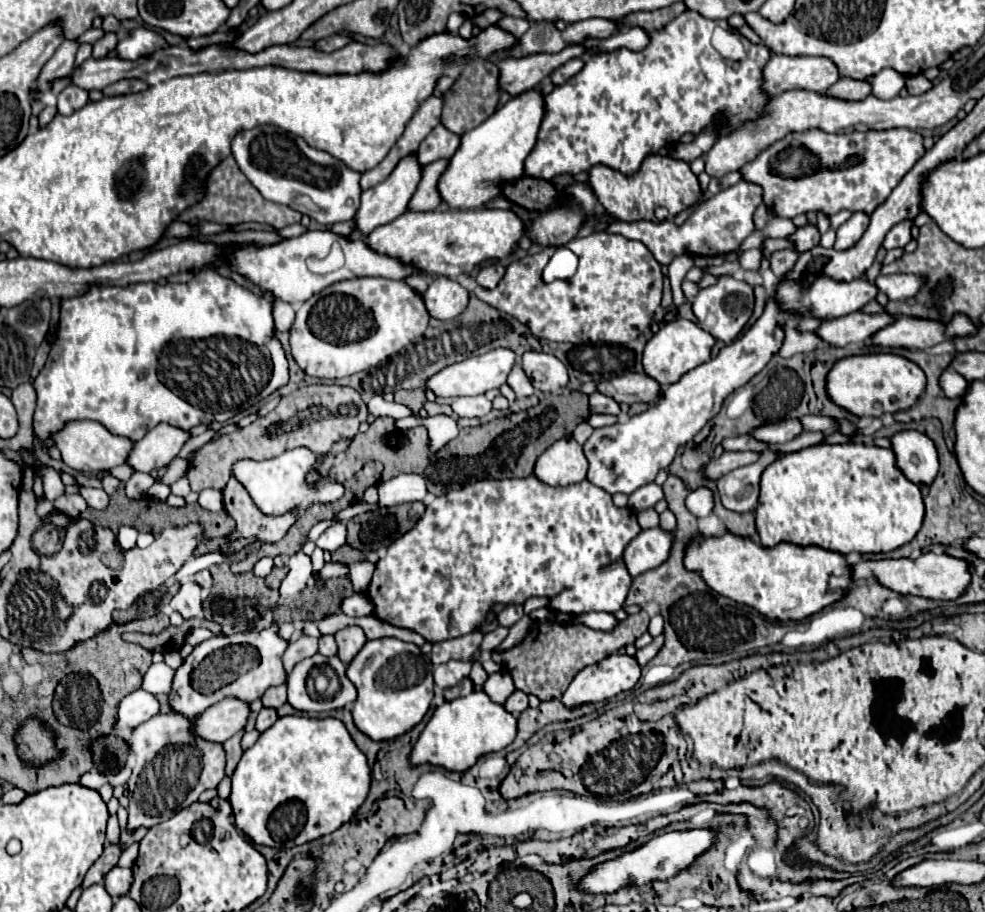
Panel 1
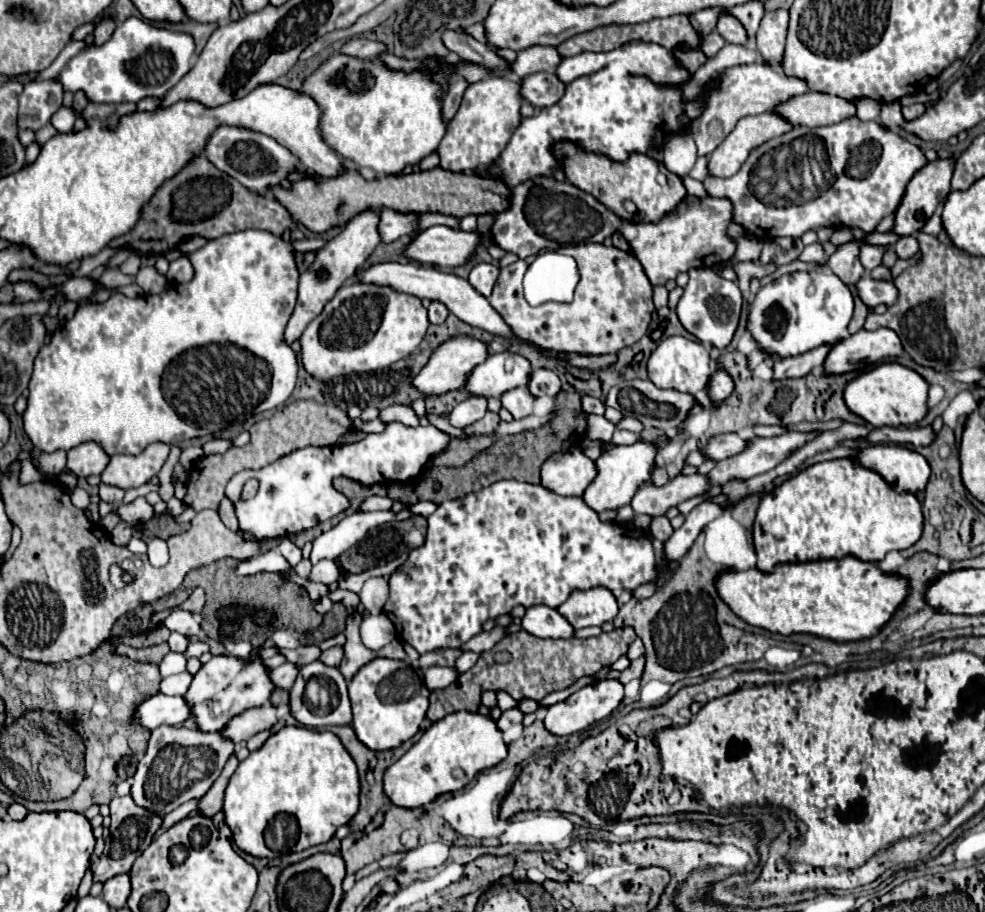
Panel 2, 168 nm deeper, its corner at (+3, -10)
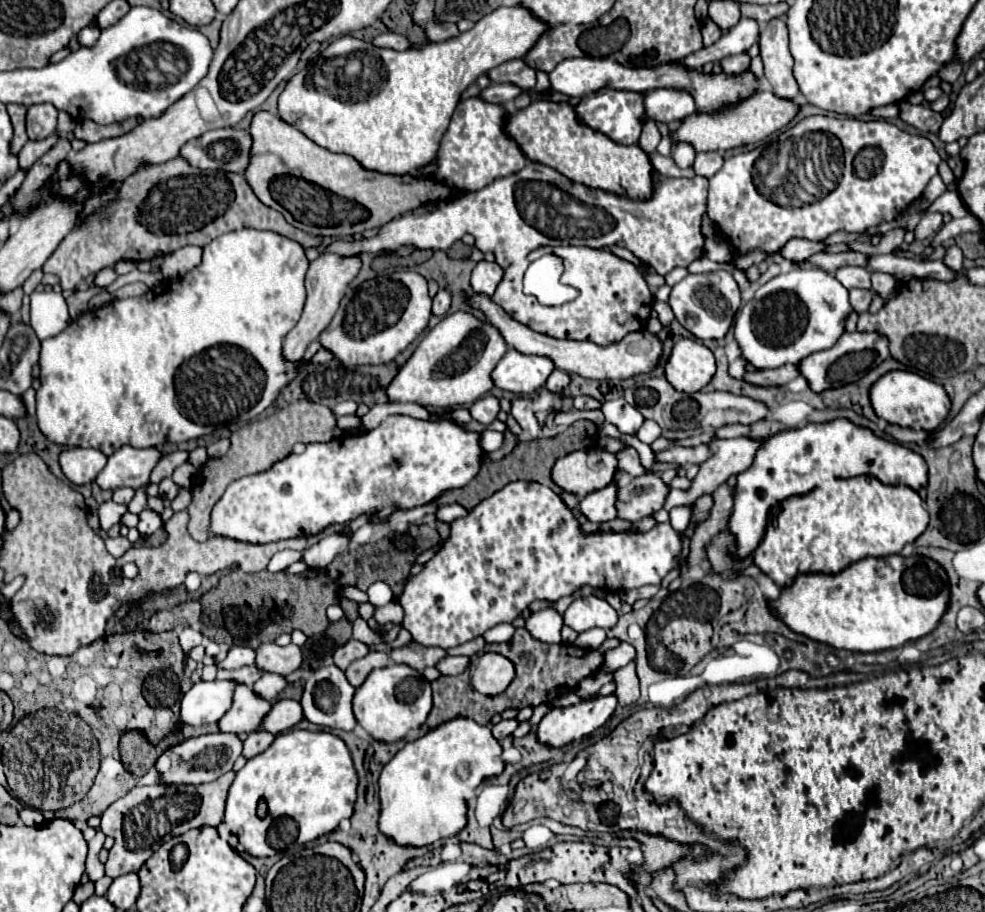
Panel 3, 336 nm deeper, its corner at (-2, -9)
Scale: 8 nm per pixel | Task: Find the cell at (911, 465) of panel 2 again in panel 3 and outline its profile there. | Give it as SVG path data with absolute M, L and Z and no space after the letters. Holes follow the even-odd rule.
M835 419L829 423L809 423L801 429L781 431L773 437L767 437L753 465L737 475L737 497L733 515L729 519L729 531L735 535L737 555L745 557L757 549L765 533L765 523L769 509L775 507L785 497L807 493L817 481L825 479L827 473L833 477L855 477L855 475L873 475L887 485L907 485L915 491L927 485L927 465L925 459L887 439L875 437L869 429L857 427L847 419Z

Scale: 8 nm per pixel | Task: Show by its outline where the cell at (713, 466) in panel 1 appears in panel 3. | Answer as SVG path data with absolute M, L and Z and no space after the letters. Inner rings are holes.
M659 475L635 477L629 485L621 487L621 497L617 499L617 517L627 519L627 521L639 521L647 515L653 515L659 509L663 509L667 495L669 495L669 485Z

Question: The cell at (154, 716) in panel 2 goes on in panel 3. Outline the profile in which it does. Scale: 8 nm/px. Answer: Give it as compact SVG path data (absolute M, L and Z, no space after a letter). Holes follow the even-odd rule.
M199 681L181 699L179 721L183 725L217 723L229 709L233 697L233 681Z

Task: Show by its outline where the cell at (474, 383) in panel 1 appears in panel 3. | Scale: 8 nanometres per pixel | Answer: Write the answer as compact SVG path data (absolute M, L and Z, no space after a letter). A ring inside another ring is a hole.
M509 349L491 373L495 387L511 393L533 393L555 369L547 357L525 355L517 349Z

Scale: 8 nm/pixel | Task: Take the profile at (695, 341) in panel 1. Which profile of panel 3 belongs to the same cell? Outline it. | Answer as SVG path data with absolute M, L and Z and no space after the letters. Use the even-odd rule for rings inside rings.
M679 339L665 363L667 381L683 393L701 391L715 375L713 353L691 339Z

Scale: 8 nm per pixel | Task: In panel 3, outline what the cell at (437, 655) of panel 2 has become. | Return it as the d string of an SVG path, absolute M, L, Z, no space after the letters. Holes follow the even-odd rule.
M411 641L405 647L393 649L389 655L395 663L405 663L417 671L423 671L425 667L435 667L443 657L447 657L447 651L441 647L423 647Z

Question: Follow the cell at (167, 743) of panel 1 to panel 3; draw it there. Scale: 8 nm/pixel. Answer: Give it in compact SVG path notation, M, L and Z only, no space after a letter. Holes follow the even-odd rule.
M211 733L183 739L177 745L171 745L155 761L155 771L159 773L159 785L201 785L215 781L223 773L231 771L235 759L243 751L243 741L235 733Z

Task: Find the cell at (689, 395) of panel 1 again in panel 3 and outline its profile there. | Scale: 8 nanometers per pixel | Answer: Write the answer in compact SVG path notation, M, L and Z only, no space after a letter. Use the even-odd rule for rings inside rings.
M617 471L613 481L609 485L605 485L599 491L589 493L583 501L581 501L581 513L593 521L593 523L605 523L617 517L617 493L619 493L619 479L623 477L623 471Z

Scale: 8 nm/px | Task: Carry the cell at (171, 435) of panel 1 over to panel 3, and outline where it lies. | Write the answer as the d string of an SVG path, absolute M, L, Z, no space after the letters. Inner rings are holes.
M121 447L115 451L103 471L97 475L97 485L101 489L119 489L119 487L141 487L149 481L151 471L161 459L161 451L155 447L149 449L135 449L135 447Z

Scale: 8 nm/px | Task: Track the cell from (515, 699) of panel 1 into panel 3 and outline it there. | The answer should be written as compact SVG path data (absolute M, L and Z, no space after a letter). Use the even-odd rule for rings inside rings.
M507 719L507 721L497 723L497 725L493 725L493 737L501 741L503 737L511 735L511 733L517 729L517 725L519 725L519 721L517 721L517 719Z

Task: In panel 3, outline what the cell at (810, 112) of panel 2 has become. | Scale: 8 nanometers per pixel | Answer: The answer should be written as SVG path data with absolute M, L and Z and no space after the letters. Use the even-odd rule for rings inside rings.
M761 89L761 93L755 93L753 97L741 101L739 105L729 107L729 109L725 109L721 113L715 113L715 115L693 113L691 117L685 117L681 121L681 127L677 129L677 133L671 135L671 139L673 139L673 143L687 141L697 151L733 149L733 147L741 147L741 145L747 145L747 143L761 141L763 137L783 129L797 113L799 113L799 105L795 101L777 97L769 89Z

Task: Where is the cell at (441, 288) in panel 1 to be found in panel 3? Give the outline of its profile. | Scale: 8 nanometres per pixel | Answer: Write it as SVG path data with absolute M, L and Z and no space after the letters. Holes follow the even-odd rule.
M439 289L439 293L433 299L433 315L445 315L451 307L451 295L445 289Z

